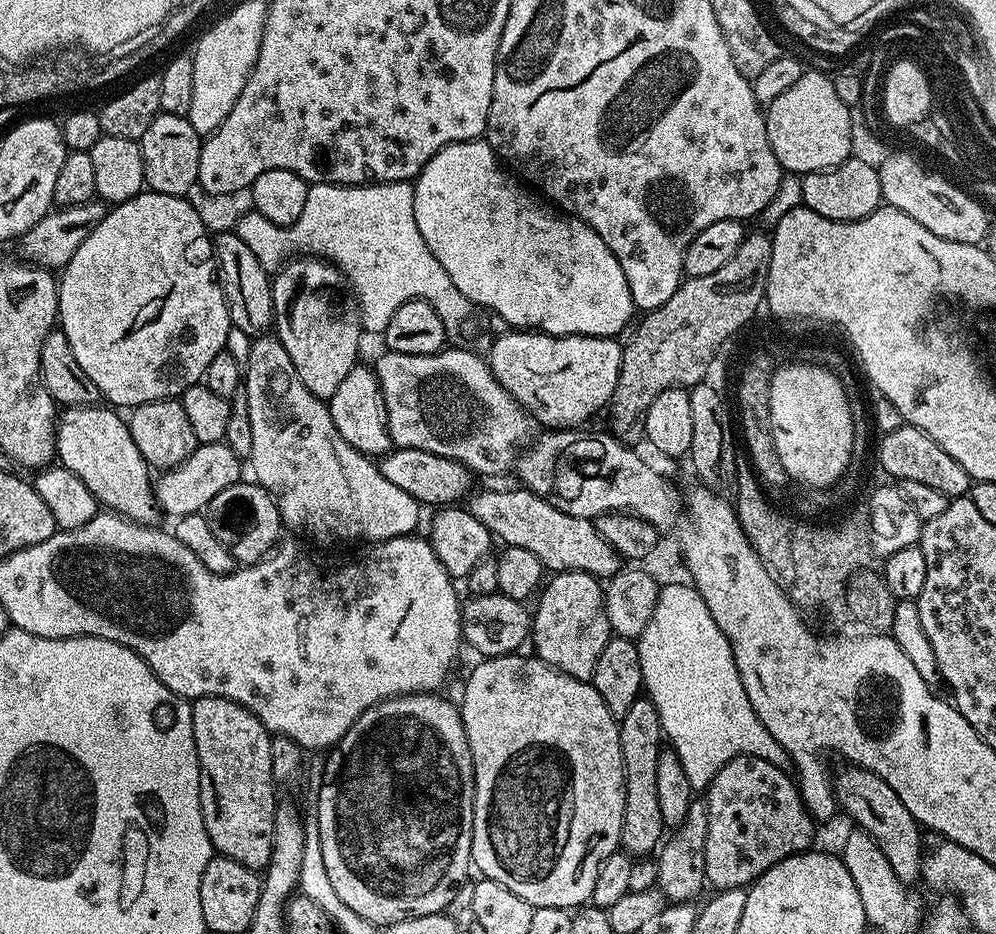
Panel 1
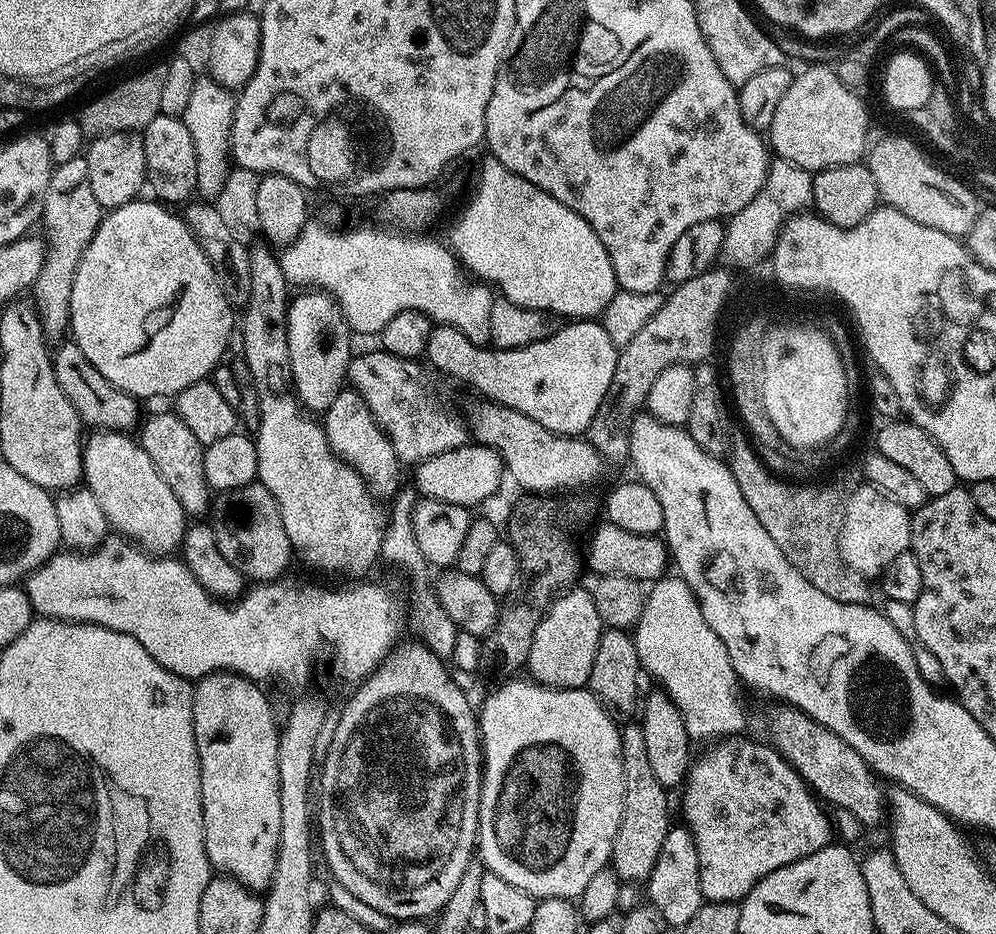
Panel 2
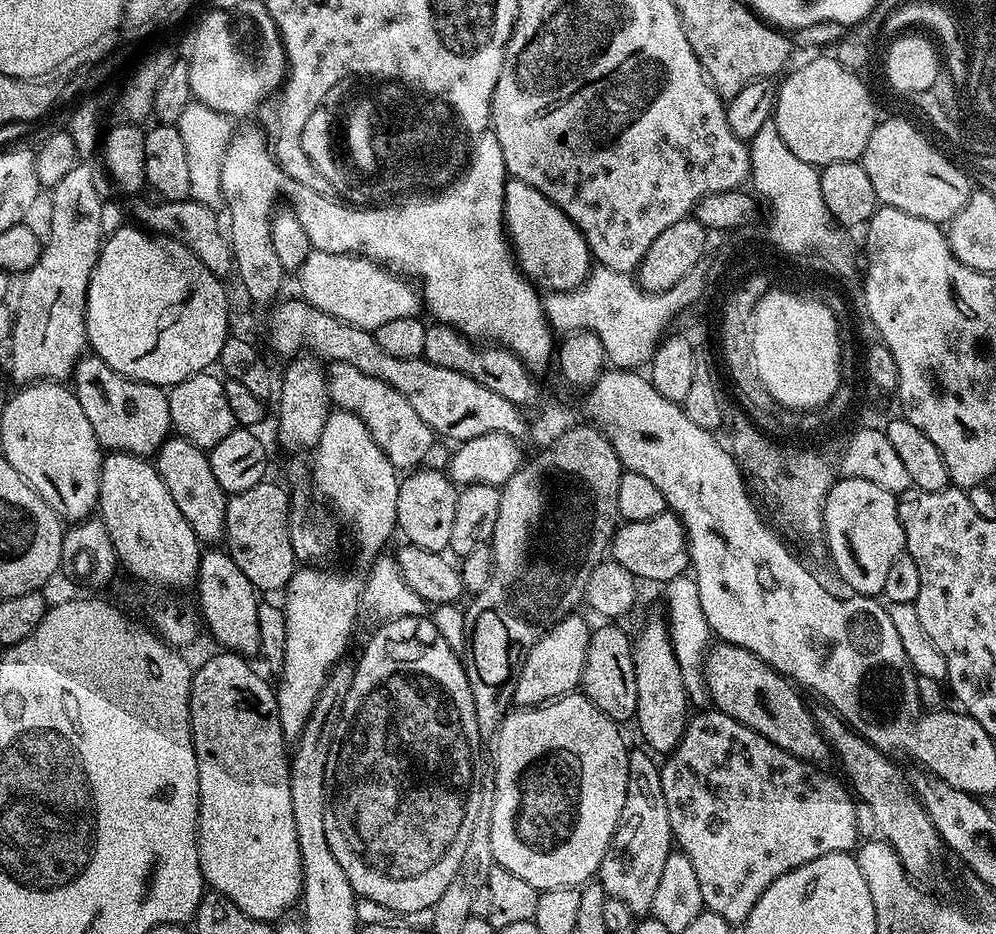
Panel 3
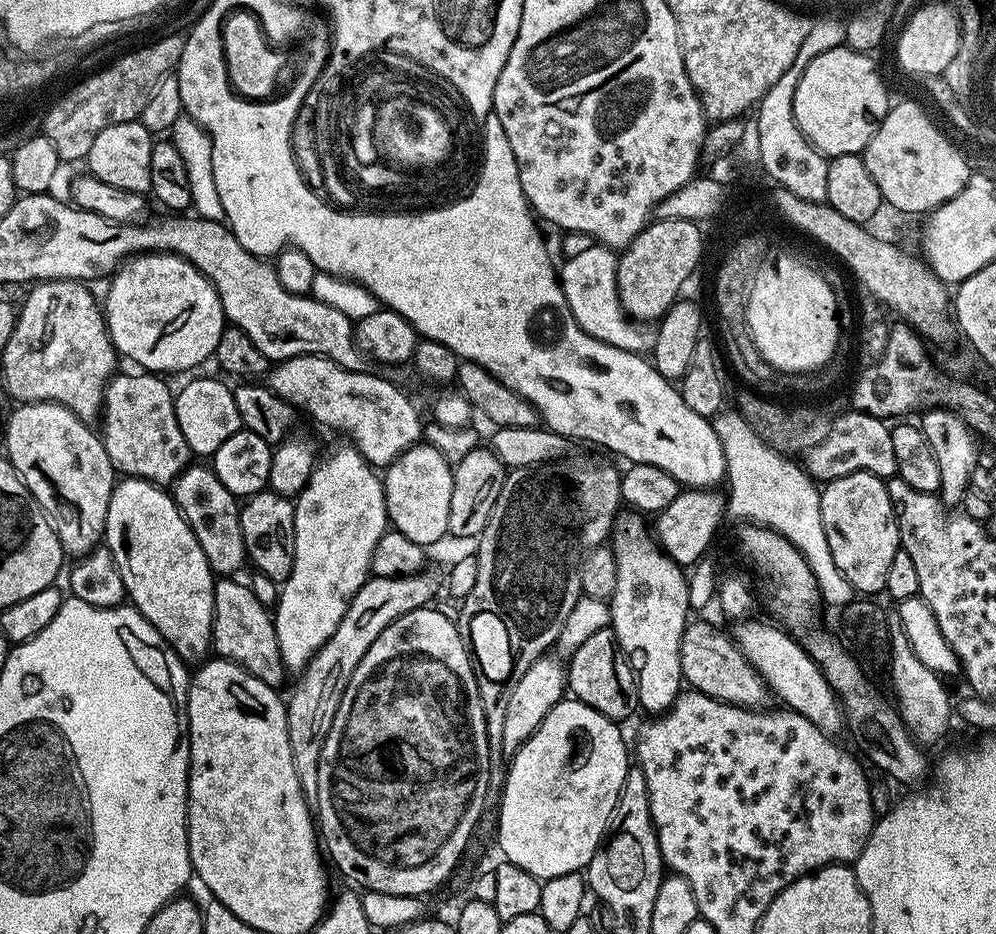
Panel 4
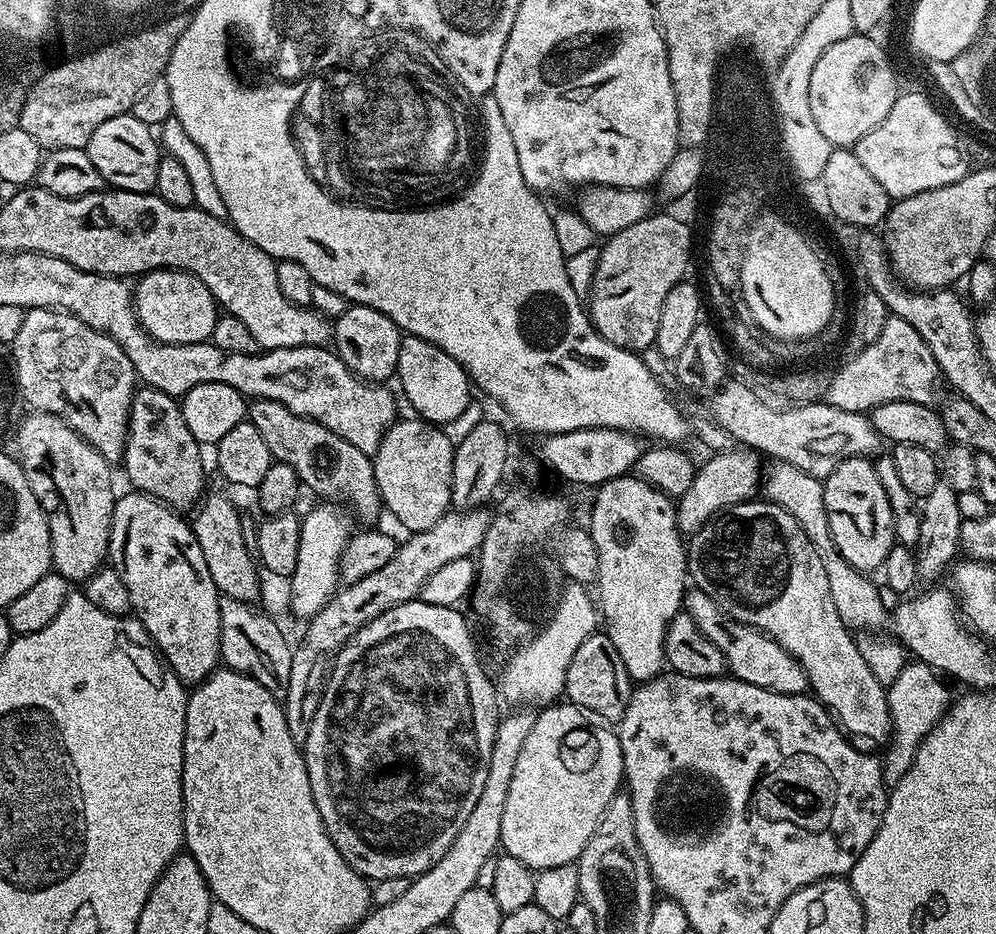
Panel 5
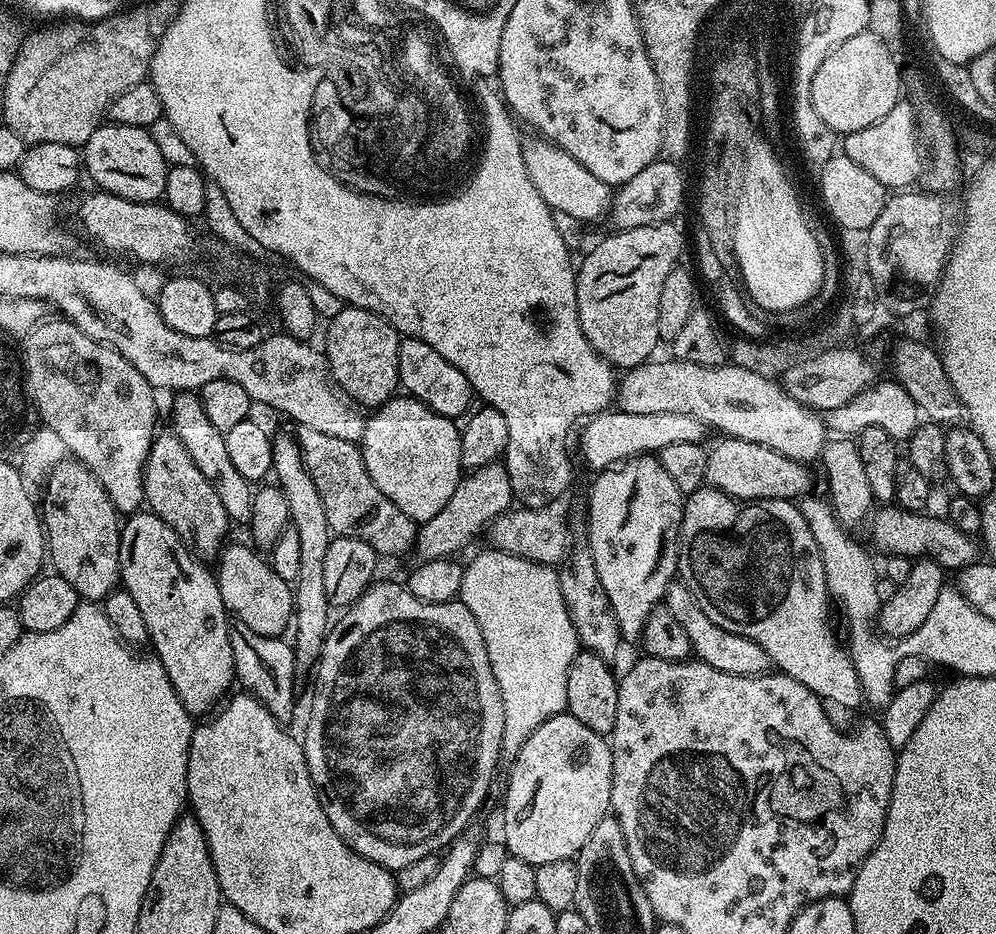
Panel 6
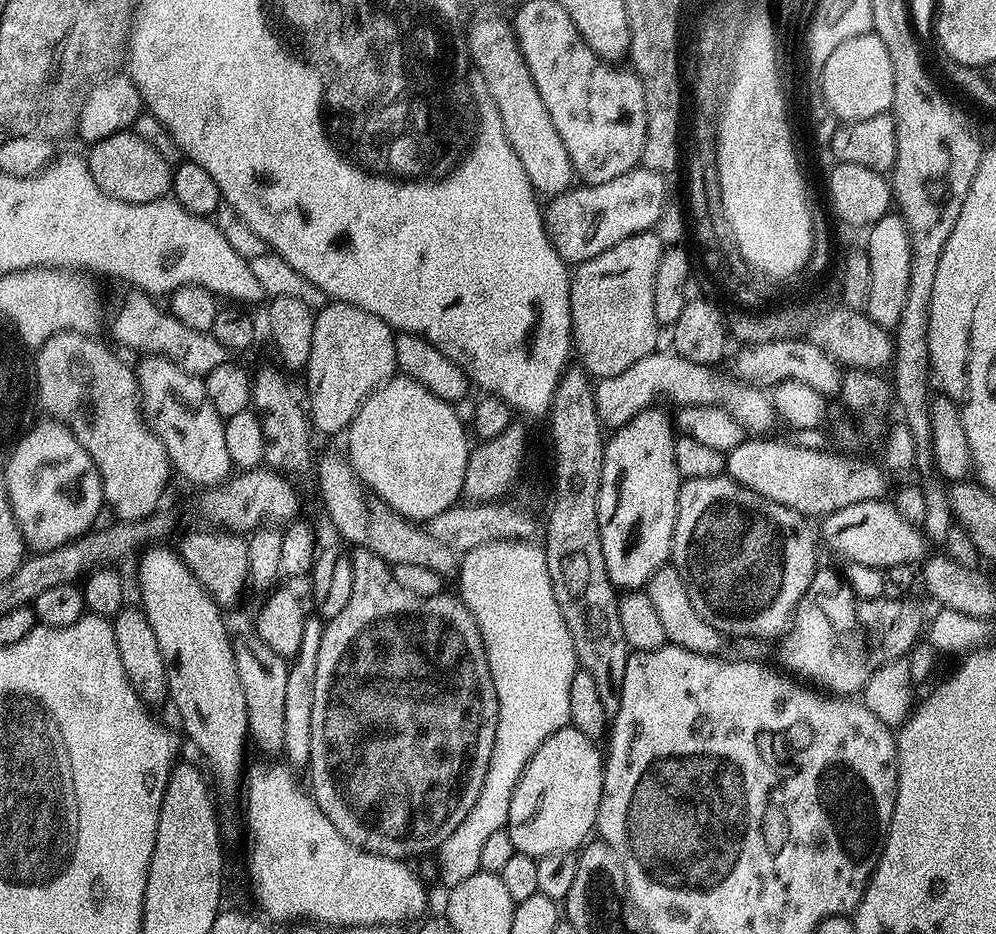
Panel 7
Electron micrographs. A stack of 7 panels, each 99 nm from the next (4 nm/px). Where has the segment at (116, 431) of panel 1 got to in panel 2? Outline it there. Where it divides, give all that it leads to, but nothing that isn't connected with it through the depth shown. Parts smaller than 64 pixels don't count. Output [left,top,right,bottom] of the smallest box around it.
[83,430,186,554]

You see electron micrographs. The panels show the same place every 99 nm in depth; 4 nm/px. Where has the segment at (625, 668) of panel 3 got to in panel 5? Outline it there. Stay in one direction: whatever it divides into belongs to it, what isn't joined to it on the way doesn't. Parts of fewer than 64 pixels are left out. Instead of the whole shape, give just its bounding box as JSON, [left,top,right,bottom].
[563,631,634,722]

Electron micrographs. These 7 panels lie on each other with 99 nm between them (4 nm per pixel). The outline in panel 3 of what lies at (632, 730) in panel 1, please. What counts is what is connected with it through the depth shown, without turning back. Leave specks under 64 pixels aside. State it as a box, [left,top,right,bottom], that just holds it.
[598,747,674,918]

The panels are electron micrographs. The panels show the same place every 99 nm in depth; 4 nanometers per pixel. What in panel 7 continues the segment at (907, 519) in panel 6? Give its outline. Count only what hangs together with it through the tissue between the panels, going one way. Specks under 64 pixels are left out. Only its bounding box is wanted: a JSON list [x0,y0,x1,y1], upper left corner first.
[818,499,930,570]

